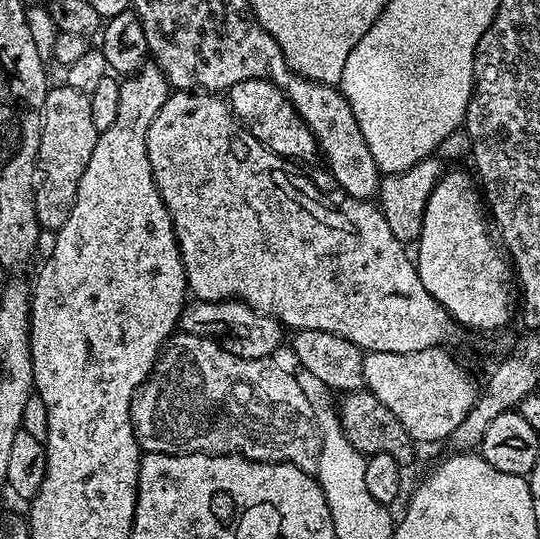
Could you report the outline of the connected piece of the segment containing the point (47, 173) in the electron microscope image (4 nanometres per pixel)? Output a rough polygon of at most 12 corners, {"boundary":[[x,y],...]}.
{"boundary":[[51,87],[42,107],[34,209],[68,222],[98,131],[87,93]]}

